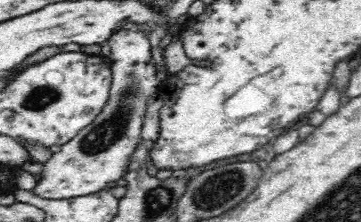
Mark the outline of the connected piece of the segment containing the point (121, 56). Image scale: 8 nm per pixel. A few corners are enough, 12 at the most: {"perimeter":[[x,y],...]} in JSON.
{"perimeter":[[122,29],[108,102],[44,163],[32,191],[70,199],[124,183],[156,77]]}

